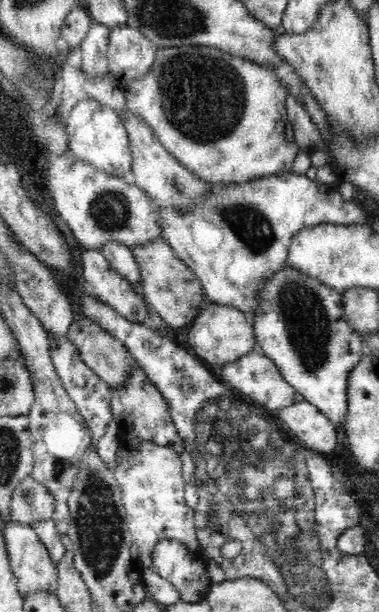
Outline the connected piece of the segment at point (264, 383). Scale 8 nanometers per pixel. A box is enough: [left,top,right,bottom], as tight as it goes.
[221,351,302,410]

